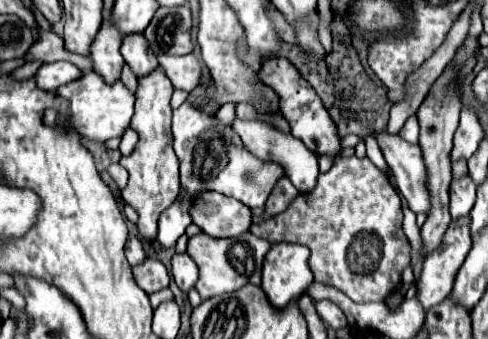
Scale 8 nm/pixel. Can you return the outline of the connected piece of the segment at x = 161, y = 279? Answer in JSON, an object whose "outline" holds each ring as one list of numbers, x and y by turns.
{"outline":[[147,257,143,263,139,263,139,265,133,267,133,277,135,277,135,283,147,295,157,293,157,291,169,287,169,281,171,281,167,267,161,261,151,259,151,257]]}

